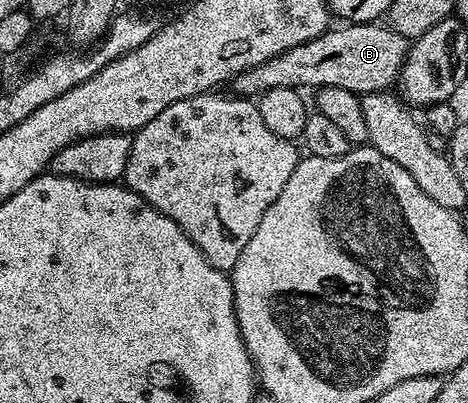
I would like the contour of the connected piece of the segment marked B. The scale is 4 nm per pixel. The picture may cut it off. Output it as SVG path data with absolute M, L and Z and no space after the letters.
M380 21L374 23L345 22L343 25L336 26L323 31L318 37L314 37L302 45L294 45L294 49L290 49L254 69L246 69L242 74L231 80L231 90L241 97L259 97L265 95L270 89L337 87L338 89L350 89L354 94L361 96L395 88L402 65L408 56L409 40L404 39L402 33L394 33L392 27Z

